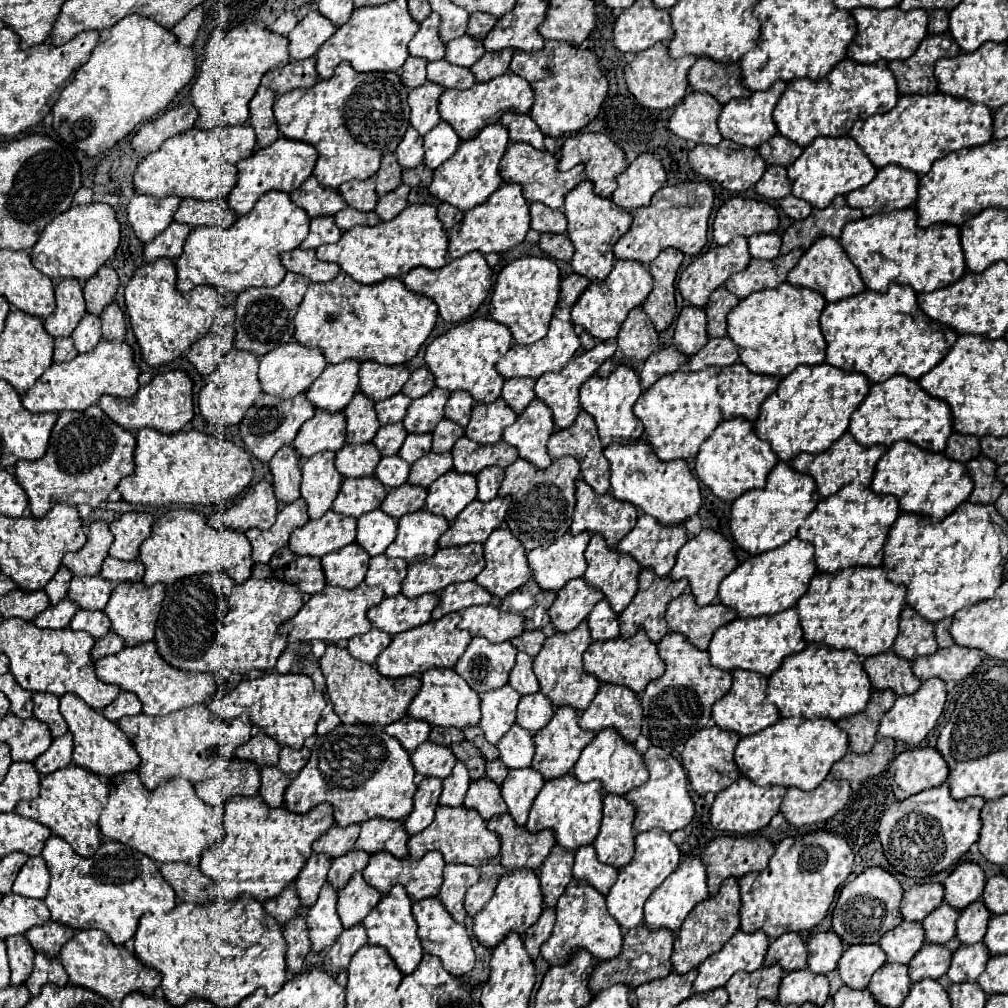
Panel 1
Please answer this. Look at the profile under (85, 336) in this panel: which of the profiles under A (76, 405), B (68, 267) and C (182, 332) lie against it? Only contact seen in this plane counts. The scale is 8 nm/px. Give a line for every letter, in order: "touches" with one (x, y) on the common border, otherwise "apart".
A: touches (92, 349)
B: apart
C: apart

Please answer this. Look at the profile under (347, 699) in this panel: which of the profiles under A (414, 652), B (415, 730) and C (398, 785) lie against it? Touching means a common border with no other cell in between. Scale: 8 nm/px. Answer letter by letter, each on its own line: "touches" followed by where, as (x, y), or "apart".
A: touches (393, 678)
B: touches (395, 721)
C: touches (370, 724)

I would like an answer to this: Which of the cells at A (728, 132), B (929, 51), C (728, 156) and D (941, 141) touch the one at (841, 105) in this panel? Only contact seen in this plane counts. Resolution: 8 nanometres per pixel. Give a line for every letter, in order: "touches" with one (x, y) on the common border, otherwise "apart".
A: touches (775, 106)
B: touches (894, 78)
C: apart
D: touches (873, 115)

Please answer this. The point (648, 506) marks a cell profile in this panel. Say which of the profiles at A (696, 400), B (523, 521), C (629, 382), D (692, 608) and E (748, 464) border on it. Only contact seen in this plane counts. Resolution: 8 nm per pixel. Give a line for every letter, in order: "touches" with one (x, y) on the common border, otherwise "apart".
A: touches (657, 455)
B: apart
C: touches (624, 442)
D: apart
E: touches (696, 477)

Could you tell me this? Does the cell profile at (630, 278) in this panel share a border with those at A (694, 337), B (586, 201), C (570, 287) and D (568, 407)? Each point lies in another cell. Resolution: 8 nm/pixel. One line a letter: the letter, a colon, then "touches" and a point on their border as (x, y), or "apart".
A: apart
B: touches (607, 276)
C: touches (580, 295)
D: touches (605, 341)

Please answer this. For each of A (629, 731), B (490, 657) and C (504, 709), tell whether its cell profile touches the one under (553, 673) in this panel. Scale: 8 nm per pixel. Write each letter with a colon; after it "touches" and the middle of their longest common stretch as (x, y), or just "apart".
A: touches (592, 699)
B: apart
C: apart

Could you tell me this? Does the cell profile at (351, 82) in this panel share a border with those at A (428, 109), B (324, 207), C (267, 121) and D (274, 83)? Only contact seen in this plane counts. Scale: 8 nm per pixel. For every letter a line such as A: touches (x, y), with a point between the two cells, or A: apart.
A: touches (409, 108)
B: touches (322, 183)
C: touches (275, 117)
D: touches (299, 88)

